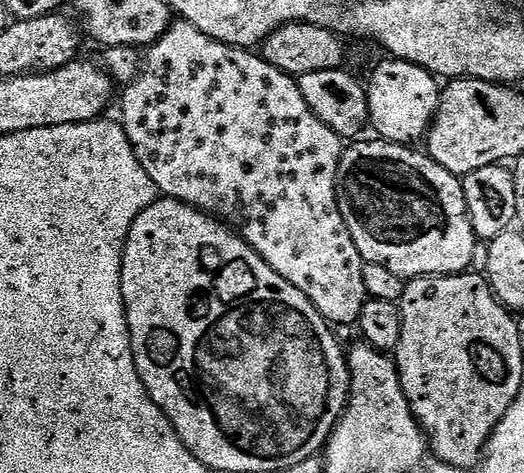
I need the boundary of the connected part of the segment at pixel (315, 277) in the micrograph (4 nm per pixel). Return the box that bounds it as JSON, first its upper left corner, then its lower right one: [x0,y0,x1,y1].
[122,22,368,325]

